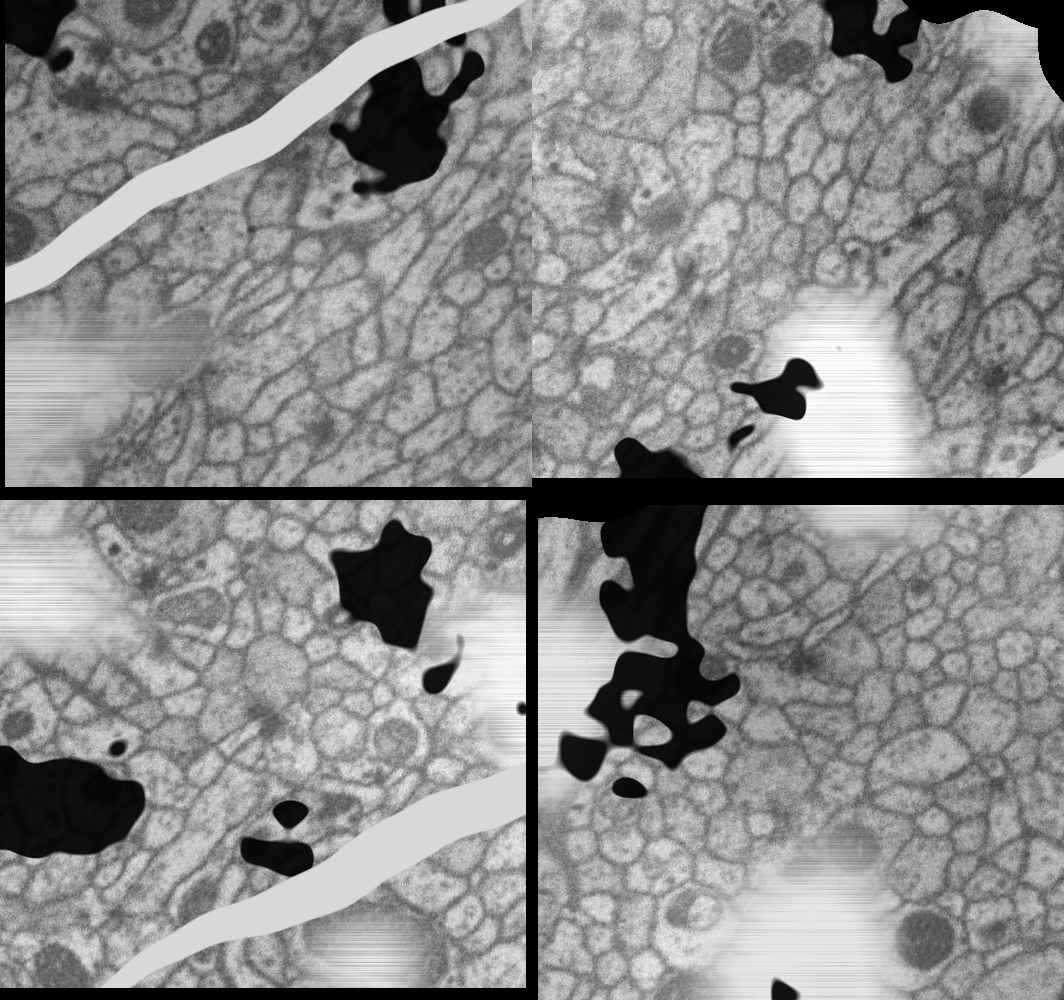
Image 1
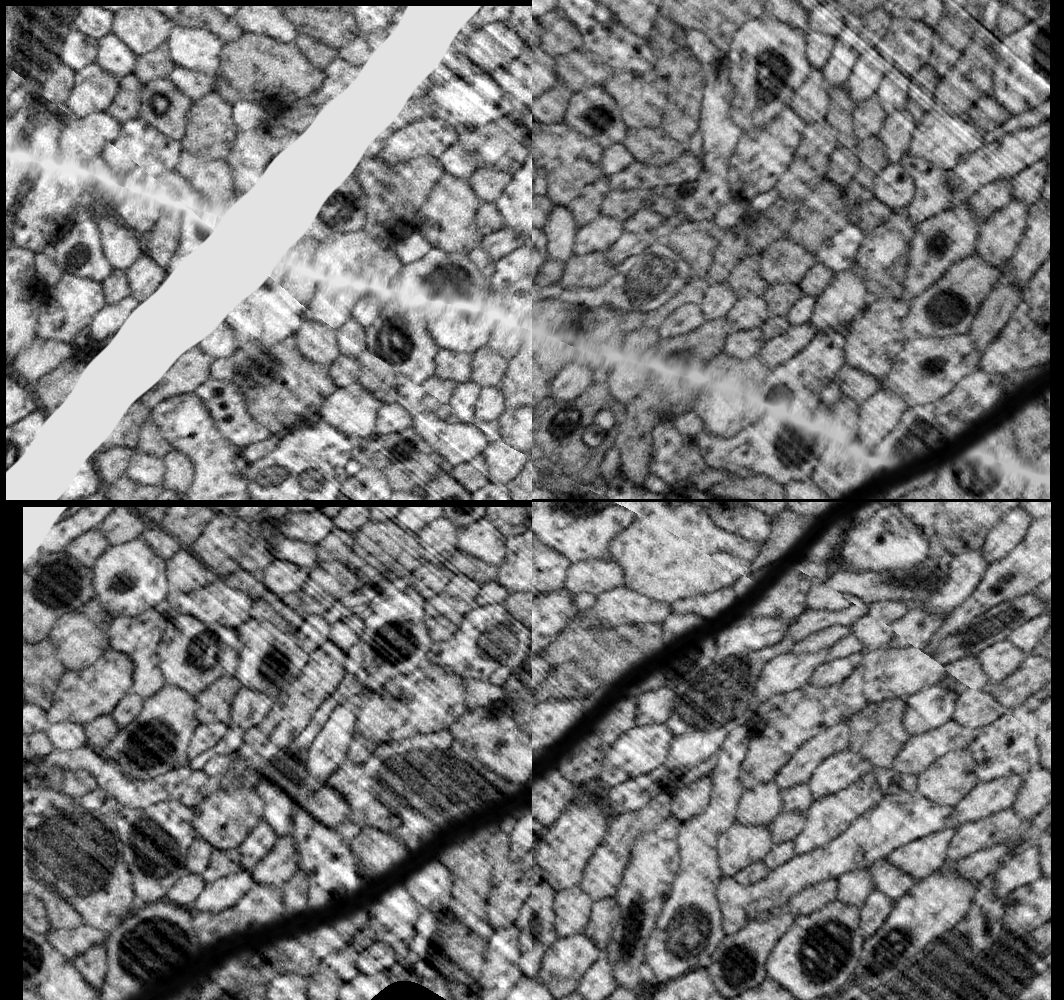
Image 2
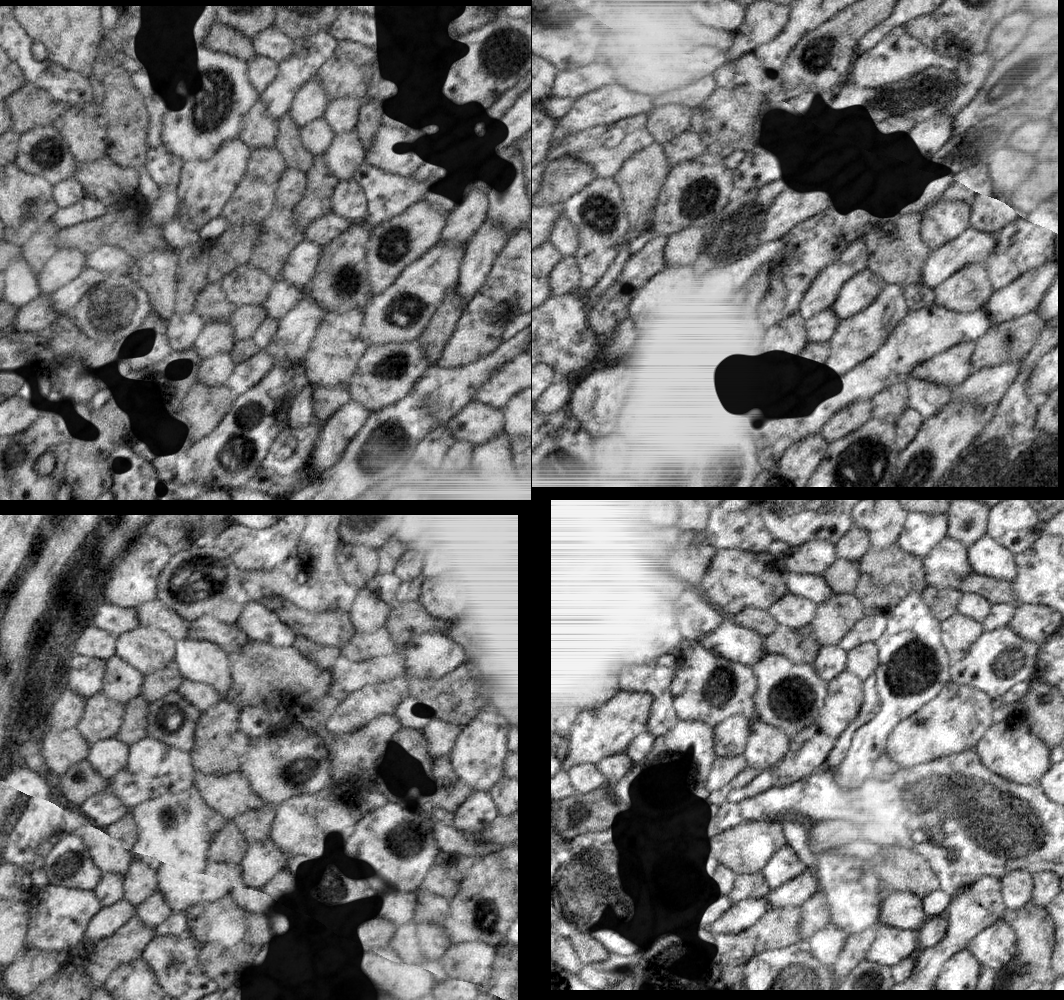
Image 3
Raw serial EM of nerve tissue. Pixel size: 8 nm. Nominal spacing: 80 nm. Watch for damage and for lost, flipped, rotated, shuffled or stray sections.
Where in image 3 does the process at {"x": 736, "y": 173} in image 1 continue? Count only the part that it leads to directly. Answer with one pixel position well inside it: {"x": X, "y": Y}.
{"x": 259, "y": 130}

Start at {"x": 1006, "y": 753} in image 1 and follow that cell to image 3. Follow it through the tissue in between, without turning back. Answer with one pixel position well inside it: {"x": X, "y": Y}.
{"x": 2, "y": 151}

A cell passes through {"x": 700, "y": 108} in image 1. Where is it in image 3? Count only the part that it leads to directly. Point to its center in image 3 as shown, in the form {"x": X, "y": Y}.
{"x": 221, "y": 37}

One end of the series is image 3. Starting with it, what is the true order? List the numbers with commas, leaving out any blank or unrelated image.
3, 2, 1

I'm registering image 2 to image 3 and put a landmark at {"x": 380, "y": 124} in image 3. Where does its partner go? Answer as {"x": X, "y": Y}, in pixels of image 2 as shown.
{"x": 931, "y": 113}

